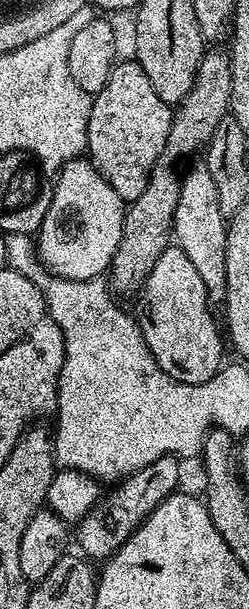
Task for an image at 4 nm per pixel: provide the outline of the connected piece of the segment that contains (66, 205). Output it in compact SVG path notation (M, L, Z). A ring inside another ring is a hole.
M84 156L69 161L56 174L51 207L47 207L47 215L35 234L36 252L42 265L54 276L71 280L90 280L108 274L115 259L115 251L119 251L126 208L127 203L119 191L107 183L105 176L93 166L92 161Z

